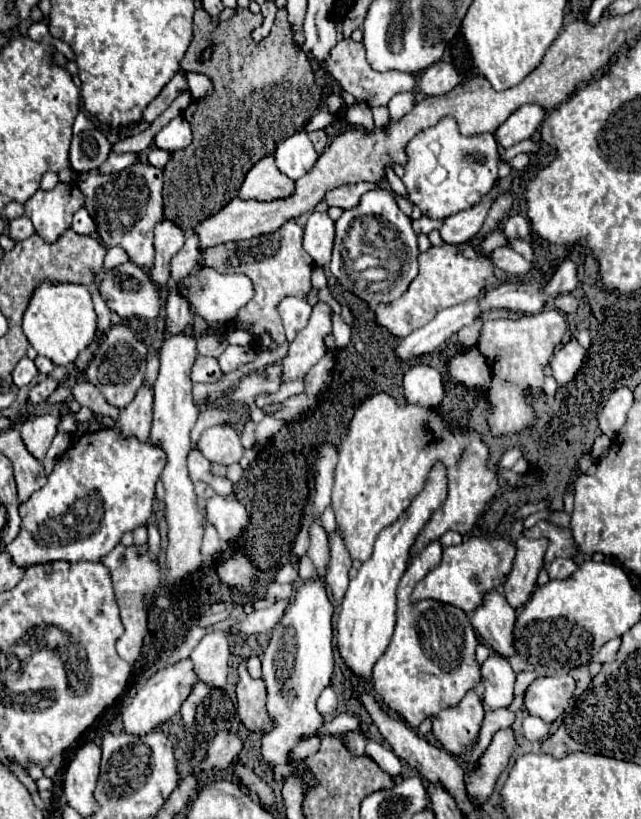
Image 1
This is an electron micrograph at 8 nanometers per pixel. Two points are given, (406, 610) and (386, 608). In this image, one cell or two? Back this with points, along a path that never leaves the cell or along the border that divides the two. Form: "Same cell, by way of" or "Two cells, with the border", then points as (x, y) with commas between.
Two cells, with the border (370, 684), (374, 665), (385, 654), (385, 650), (389, 646), (394, 634), (397, 621), (396, 589), (399, 580), (408, 568), (408, 563)

